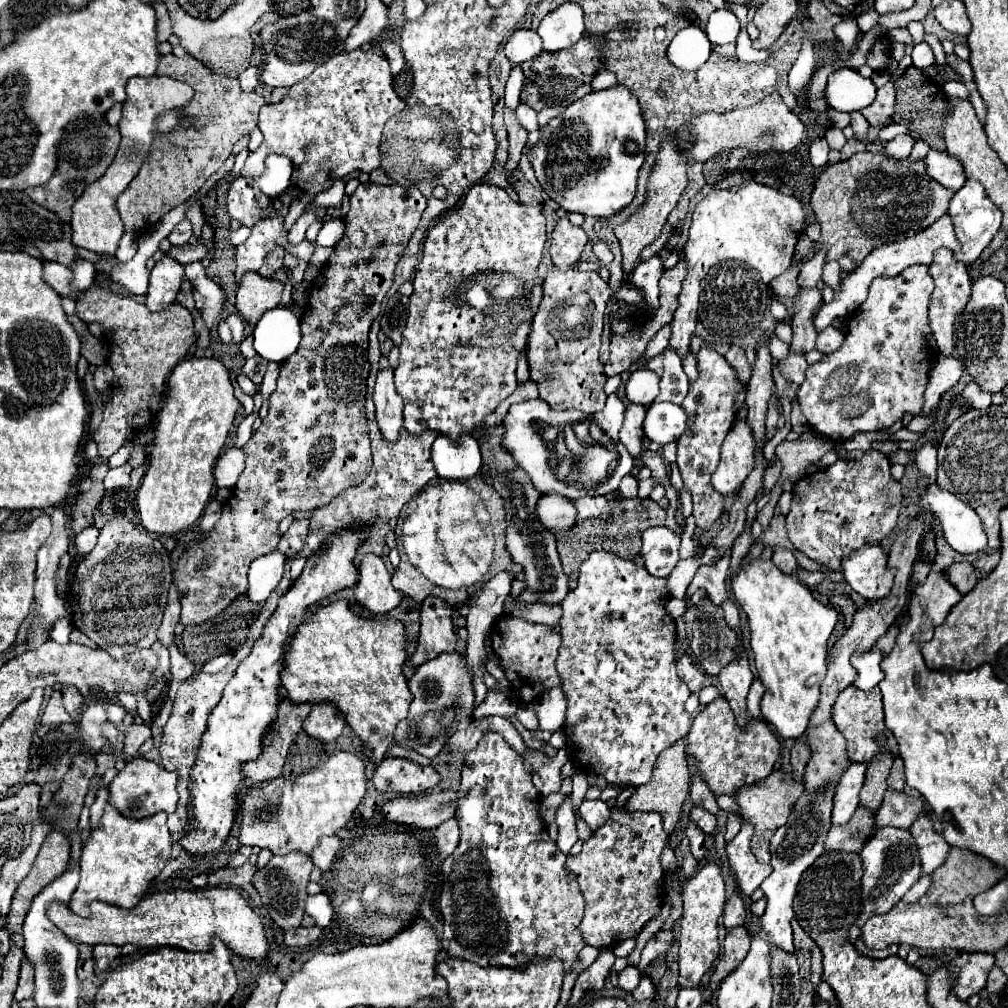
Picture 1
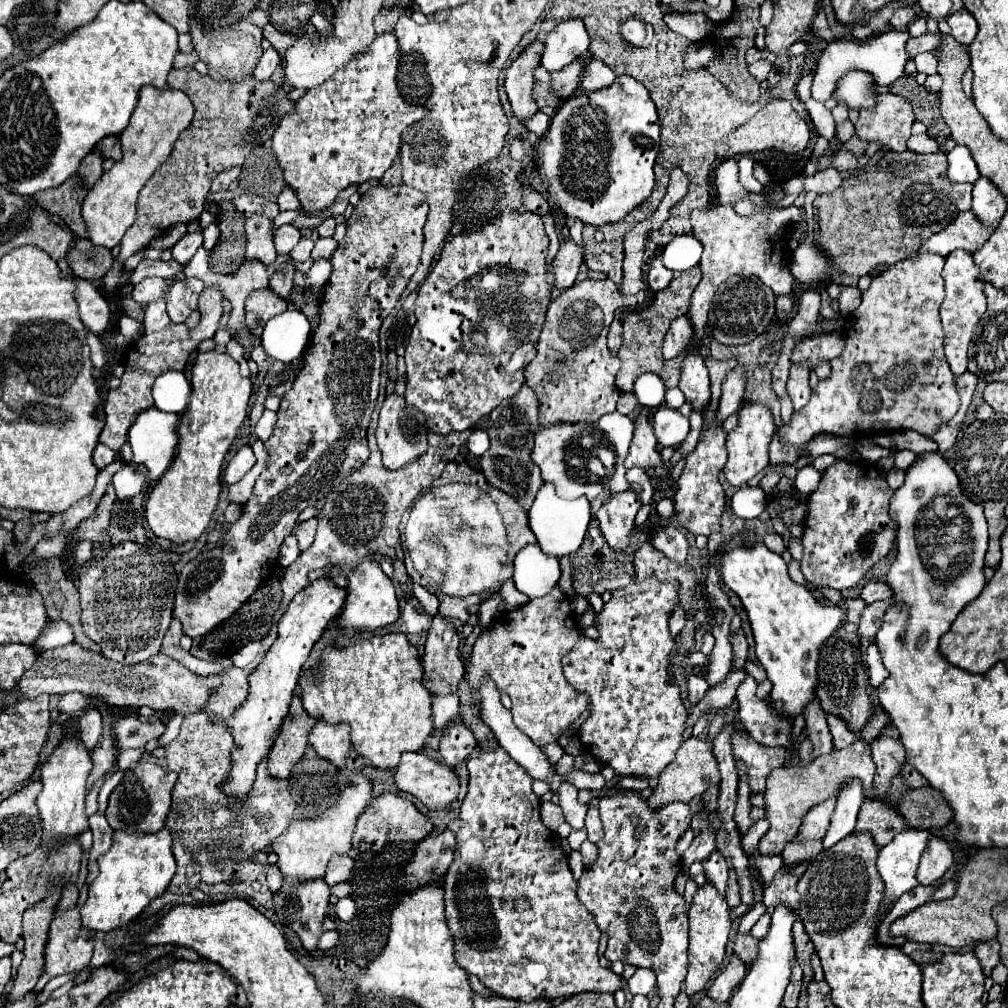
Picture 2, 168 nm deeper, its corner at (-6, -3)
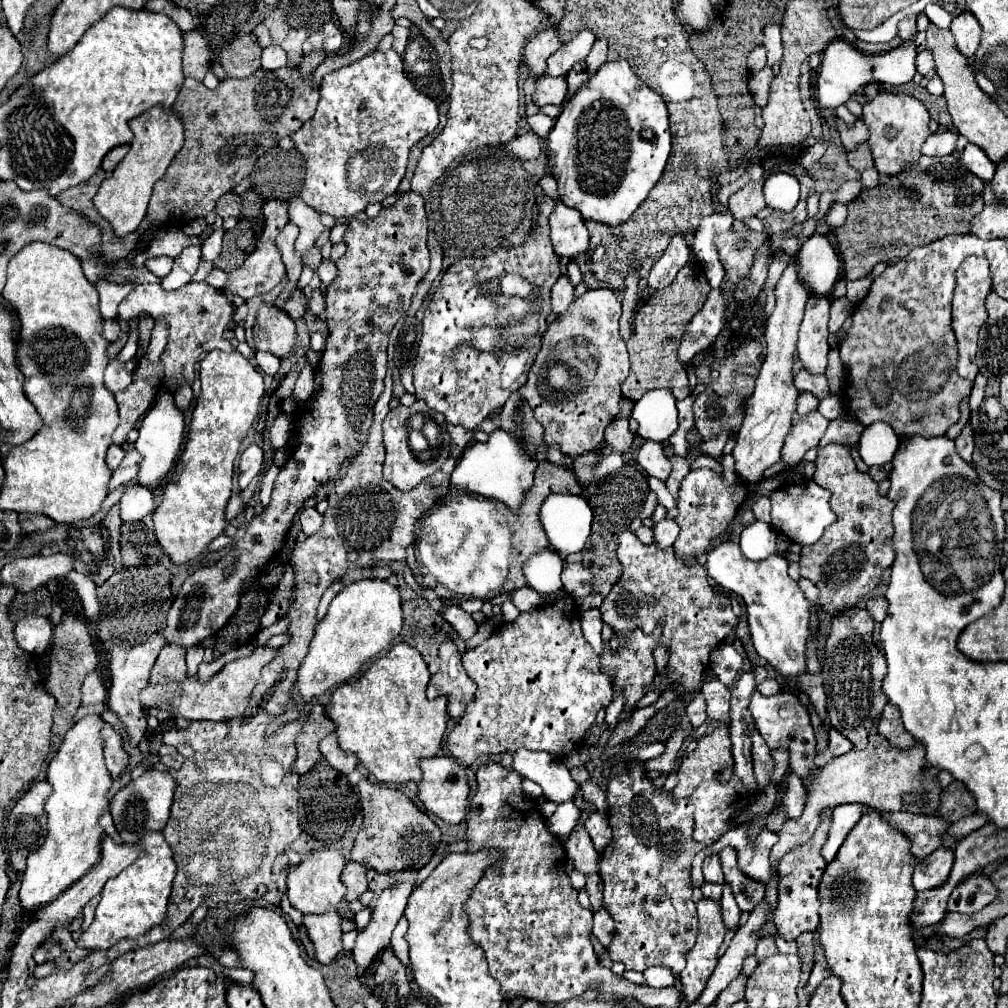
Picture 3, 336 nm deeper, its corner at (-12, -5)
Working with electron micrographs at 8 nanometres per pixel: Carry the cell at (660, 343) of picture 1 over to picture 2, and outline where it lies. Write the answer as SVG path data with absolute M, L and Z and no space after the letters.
M686 317L674 319L664 337L664 347L662 347L664 359L674 359L676 355L680 355L686 349L686 343L690 343L690 335L692 335L690 321Z

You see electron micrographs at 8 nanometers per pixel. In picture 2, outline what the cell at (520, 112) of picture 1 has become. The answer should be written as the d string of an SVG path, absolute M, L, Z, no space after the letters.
M538 111L534 117L530 117L526 123L524 123L526 127L528 127L528 131L532 131L532 133L536 133L538 137L542 137L544 133L546 133L546 129L550 127L550 117L546 115L546 113L542 113L542 111Z

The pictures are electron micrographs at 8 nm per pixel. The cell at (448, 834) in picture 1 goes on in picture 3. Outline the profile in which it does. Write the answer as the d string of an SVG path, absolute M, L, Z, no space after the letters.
M410 883L388 887L382 895L376 897L372 905L370 925L358 931L358 941L352 951L356 961L356 973L362 975L376 959L376 955L390 945L390 935L406 909L408 895L412 893Z

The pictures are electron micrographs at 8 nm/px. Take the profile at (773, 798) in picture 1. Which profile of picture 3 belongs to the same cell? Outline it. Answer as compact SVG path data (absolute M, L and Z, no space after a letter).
M872 733L868 747L858 751L852 749L840 757L826 763L816 781L806 785L806 809L802 817L788 819L778 833L780 841L772 847L772 859L782 859L788 851L804 845L808 837L814 835L820 823L820 811L826 807L838 807L842 803L860 803L866 807L876 807L880 811L908 811L922 815L936 815L940 807L940 781L938 767L932 767L924 757L924 745L914 743L908 749L892 747L880 733Z

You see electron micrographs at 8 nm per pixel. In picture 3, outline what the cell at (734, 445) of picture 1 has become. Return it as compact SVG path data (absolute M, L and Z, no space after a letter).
M790 263L786 271L782 273L776 289L776 307L772 315L766 321L766 359L762 363L762 369L756 377L756 389L746 401L746 419L742 429L736 435L736 447L734 447L734 459L736 459L736 473L750 483L756 483L762 479L764 469L780 461L780 451L784 445L786 435L790 433L792 419L796 413L796 403L800 391L794 387L794 375L792 375L792 357L796 351L798 341L798 329L804 315L804 305L810 299L810 289L798 275L798 265Z

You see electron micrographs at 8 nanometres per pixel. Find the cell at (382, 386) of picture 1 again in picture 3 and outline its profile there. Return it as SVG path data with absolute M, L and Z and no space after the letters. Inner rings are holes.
M416 401L412 407L396 407L388 413L386 421L384 421L384 445L386 445L386 461L384 461L384 479L390 481L398 491L408 491L408 489L414 489L422 479L430 477L432 473L436 473L444 459L450 455L450 435L446 431L446 419L444 415L438 415L434 413L434 419L440 423L440 439L436 445L430 445L426 447L424 451L414 451L412 445L410 445L410 417L412 415L430 415L432 409L424 403L424 401ZM448 447L448 451L446 451ZM444 449L444 451L440 451Z

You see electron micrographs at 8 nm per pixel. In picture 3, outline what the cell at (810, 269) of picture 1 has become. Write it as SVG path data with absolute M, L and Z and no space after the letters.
M812 295L806 303L798 337L798 357L812 375L820 375L828 367L828 317L830 301L822 295Z

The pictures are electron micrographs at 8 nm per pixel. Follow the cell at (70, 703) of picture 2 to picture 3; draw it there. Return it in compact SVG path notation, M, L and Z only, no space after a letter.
M90 671L82 685L82 705L102 705L106 701L106 685L98 671Z

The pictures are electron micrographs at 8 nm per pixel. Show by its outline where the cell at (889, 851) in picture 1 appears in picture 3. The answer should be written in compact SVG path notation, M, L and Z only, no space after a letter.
M976 813L976 815L972 815L972 817L964 817L964 819L956 821L956 823L952 823L952 827L950 827L948 833L950 833L952 837L960 839L960 837L966 837L966 835L970 835L972 831L980 829L980 827L986 825L986 823L988 823L988 817L982 815L982 813Z

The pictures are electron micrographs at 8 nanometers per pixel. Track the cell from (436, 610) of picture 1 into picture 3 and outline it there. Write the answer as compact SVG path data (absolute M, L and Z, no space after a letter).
M446 639L440 645L440 671L436 675L432 675L430 683L428 683L428 697L438 697L444 695L448 697L448 715L454 721L460 721L466 705L474 699L474 691L476 685L472 679L466 677L466 671L462 667L460 661L460 653L456 649L456 645Z

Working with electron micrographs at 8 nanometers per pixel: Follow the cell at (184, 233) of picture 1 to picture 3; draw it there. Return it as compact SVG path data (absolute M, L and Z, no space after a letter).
M188 247L184 249L184 253L174 261L174 267L172 271L160 281L162 289L166 291L174 291L186 283L192 281L192 275L196 273L198 269L198 263L200 263L200 247Z

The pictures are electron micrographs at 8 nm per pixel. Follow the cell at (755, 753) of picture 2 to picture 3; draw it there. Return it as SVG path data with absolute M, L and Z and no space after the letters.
M780 747L780 749L774 749L772 751L772 759L776 761L776 769L774 769L774 783L780 783L788 771L788 761L790 761L790 755L788 755L788 749Z

